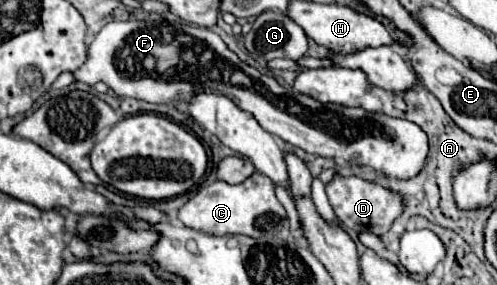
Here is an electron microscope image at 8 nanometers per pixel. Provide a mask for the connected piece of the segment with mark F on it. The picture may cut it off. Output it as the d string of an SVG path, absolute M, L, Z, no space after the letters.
M125 20L125 22L109 22L101 28L101 32L95 36L95 40L89 46L87 62L73 72L73 78L77 82L85 82L93 86L95 82L105 82L119 98L137 98L145 102L155 104L179 104L187 102L197 92L213 92L223 94L231 98L241 110L251 112L257 122L271 132L273 136L303 148L305 152L321 158L331 160L343 160L357 166L369 166L375 172L381 172L389 178L415 178L419 170L425 166L427 160L427 134L413 122L403 118L391 118L387 114L367 112L363 108L349 108L349 106L335 106L335 104L321 104L311 96L299 94L297 96L289 90L285 90L271 74L263 74L257 68L245 64L239 60L235 52L227 48L227 44L217 36L215 32L199 26L189 26L179 20L167 22L167 20Z

